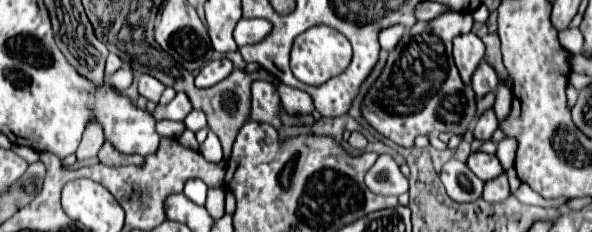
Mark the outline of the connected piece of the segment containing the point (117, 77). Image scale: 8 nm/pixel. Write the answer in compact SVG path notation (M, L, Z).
M123 66L117 74L113 74L109 80L107 80L113 88L117 88L117 90L127 90L129 86L131 86L131 82L133 82L133 70L131 70L131 66Z

